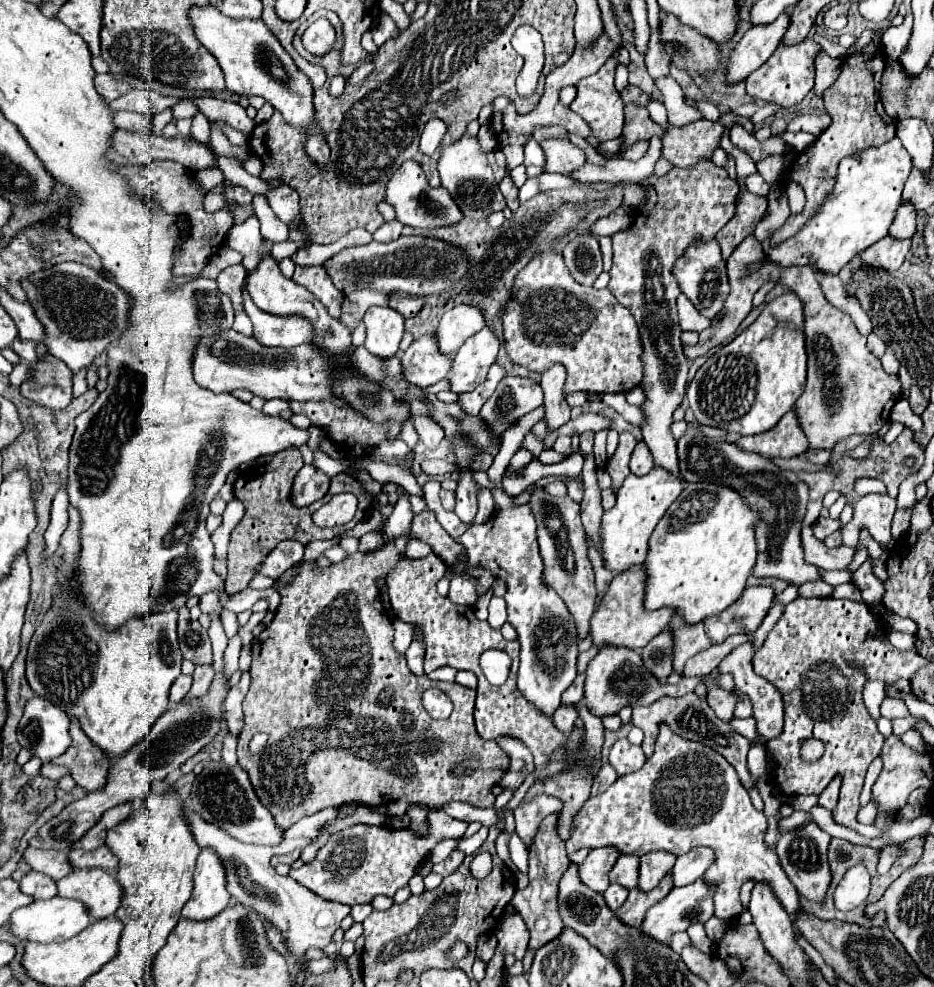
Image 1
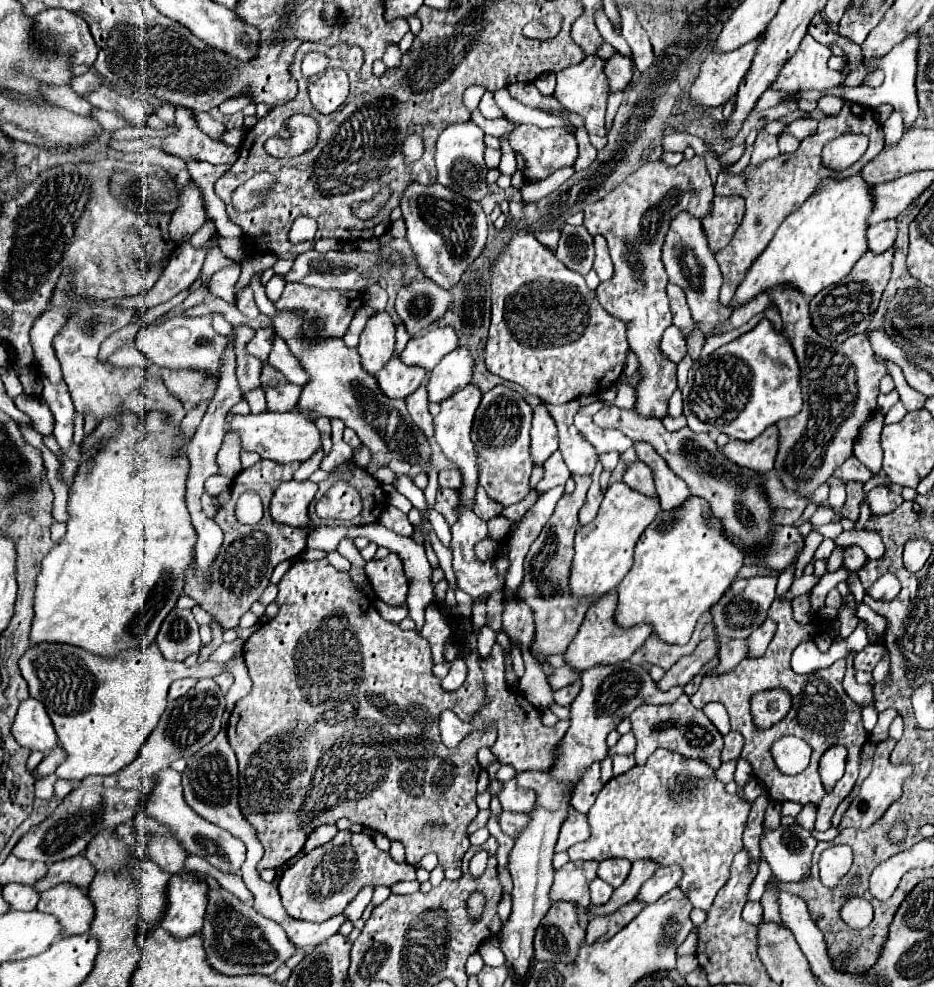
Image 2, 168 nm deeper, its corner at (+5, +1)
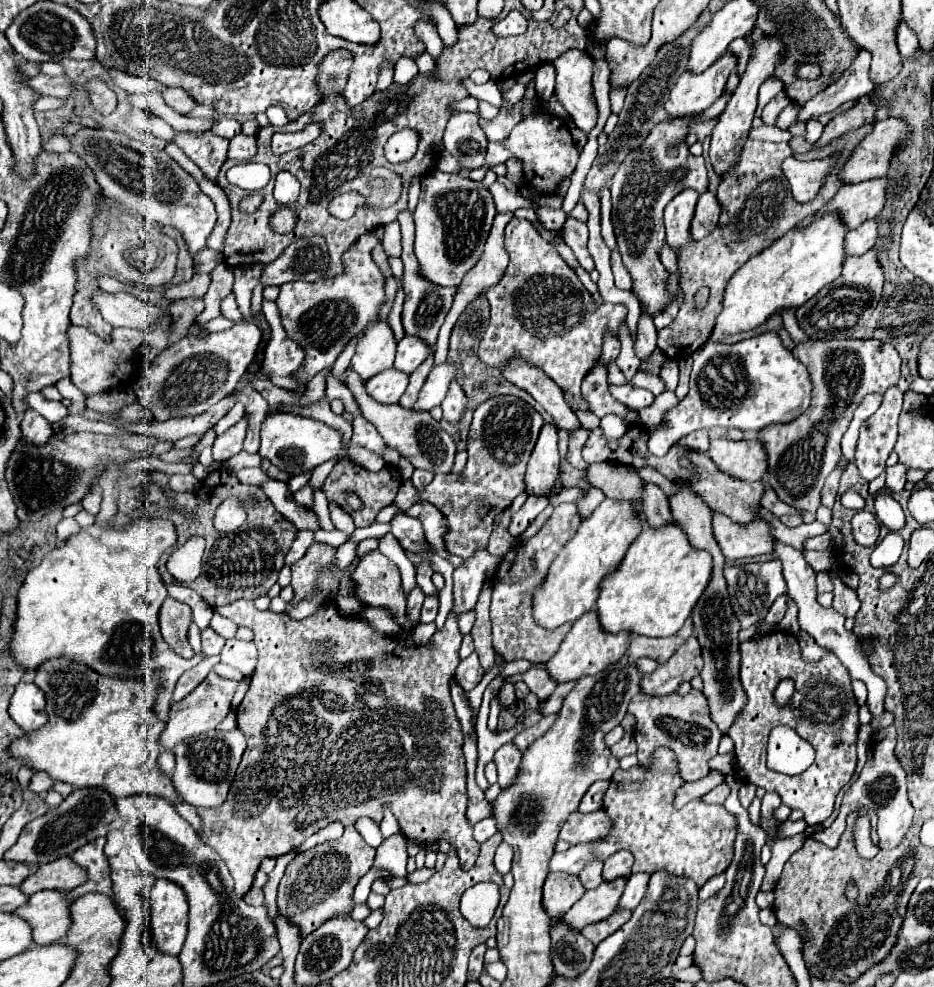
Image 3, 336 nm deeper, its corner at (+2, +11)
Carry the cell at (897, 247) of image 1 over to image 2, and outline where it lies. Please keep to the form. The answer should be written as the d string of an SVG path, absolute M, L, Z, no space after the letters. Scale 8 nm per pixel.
M893 248L887 252L881 252L881 254L865 252L857 260L853 270L845 276L845 280L841 280L839 284L833 284L833 288L825 288L825 292L819 292L809 302L811 324L817 330L817 334L831 342L843 342L849 336L865 334L875 316L875 310L879 306L881 294L889 282L891 262L893 262Z

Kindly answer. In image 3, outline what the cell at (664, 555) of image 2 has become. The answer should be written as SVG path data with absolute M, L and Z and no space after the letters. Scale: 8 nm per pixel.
M674 520L668 522L668 526L660 526L660 530L646 528L628 548L620 568L608 578L604 578L604 582L600 584L600 598L596 602L600 624L606 632L612 634L620 630L632 630L634 634L652 636L652 638L672 636L680 630L680 626L684 626L686 618L692 614L710 578L712 578L712 556L708 556L706 550L692 548L688 536L684 534L684 530L680 530L680 526Z

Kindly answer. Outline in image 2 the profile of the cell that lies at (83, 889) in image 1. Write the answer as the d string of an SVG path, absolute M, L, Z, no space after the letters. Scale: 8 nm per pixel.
M61 884L41 892L37 910L53 914L61 924L63 936L85 934L93 920L93 904L89 904L89 896L79 888L73 888L73 884Z

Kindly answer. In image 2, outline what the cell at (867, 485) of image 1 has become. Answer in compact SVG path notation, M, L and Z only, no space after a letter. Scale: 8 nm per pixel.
M883 414L871 416L855 442L855 458L859 458L869 470L875 472L875 476L881 472L881 446L879 446L879 434L883 428Z

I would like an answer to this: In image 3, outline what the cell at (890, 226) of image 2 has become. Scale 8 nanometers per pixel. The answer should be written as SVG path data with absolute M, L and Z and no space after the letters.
M868 220L862 226L858 226L856 230L850 230L846 236L846 254L866 254L878 238L878 226L876 220Z

